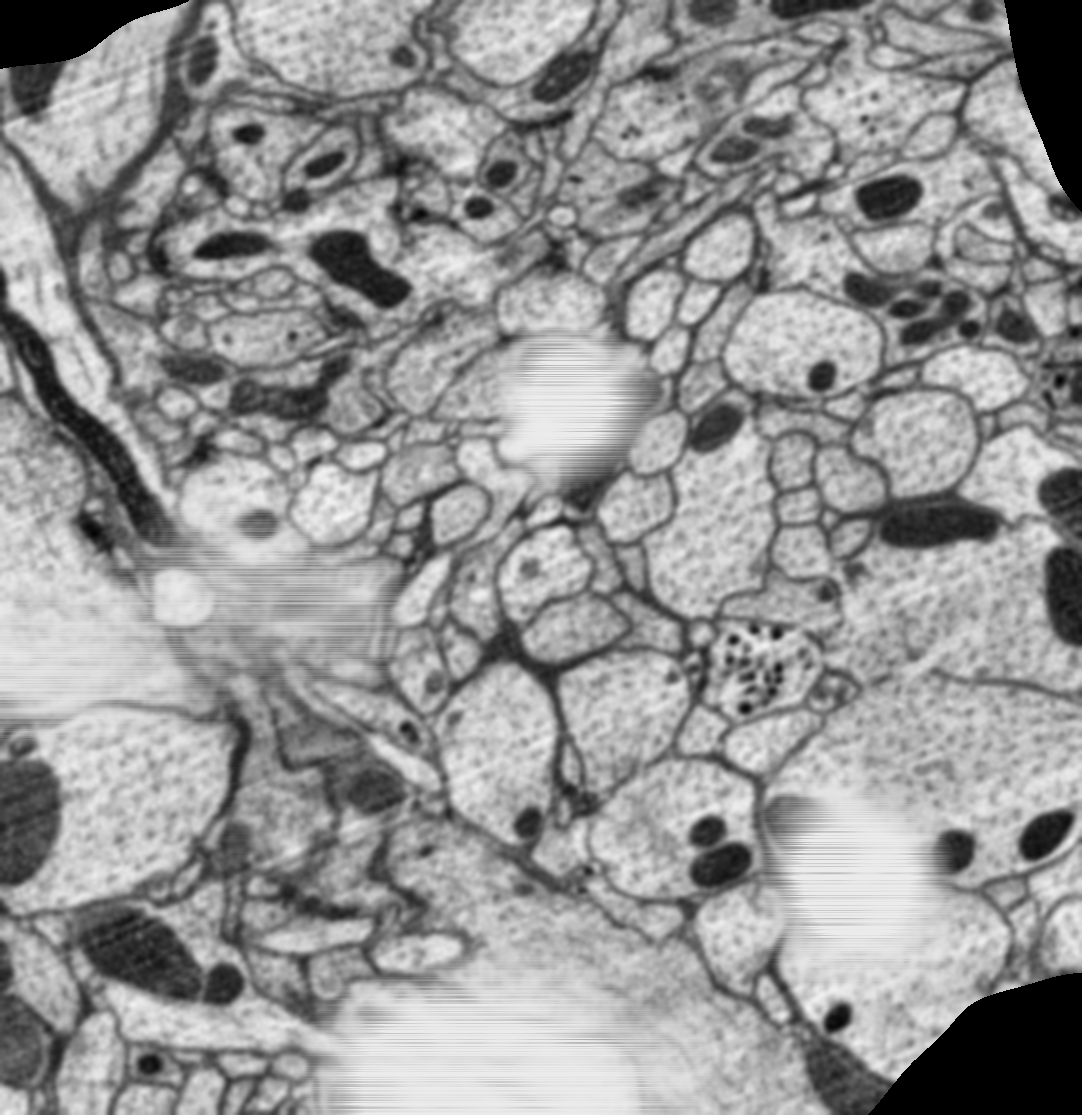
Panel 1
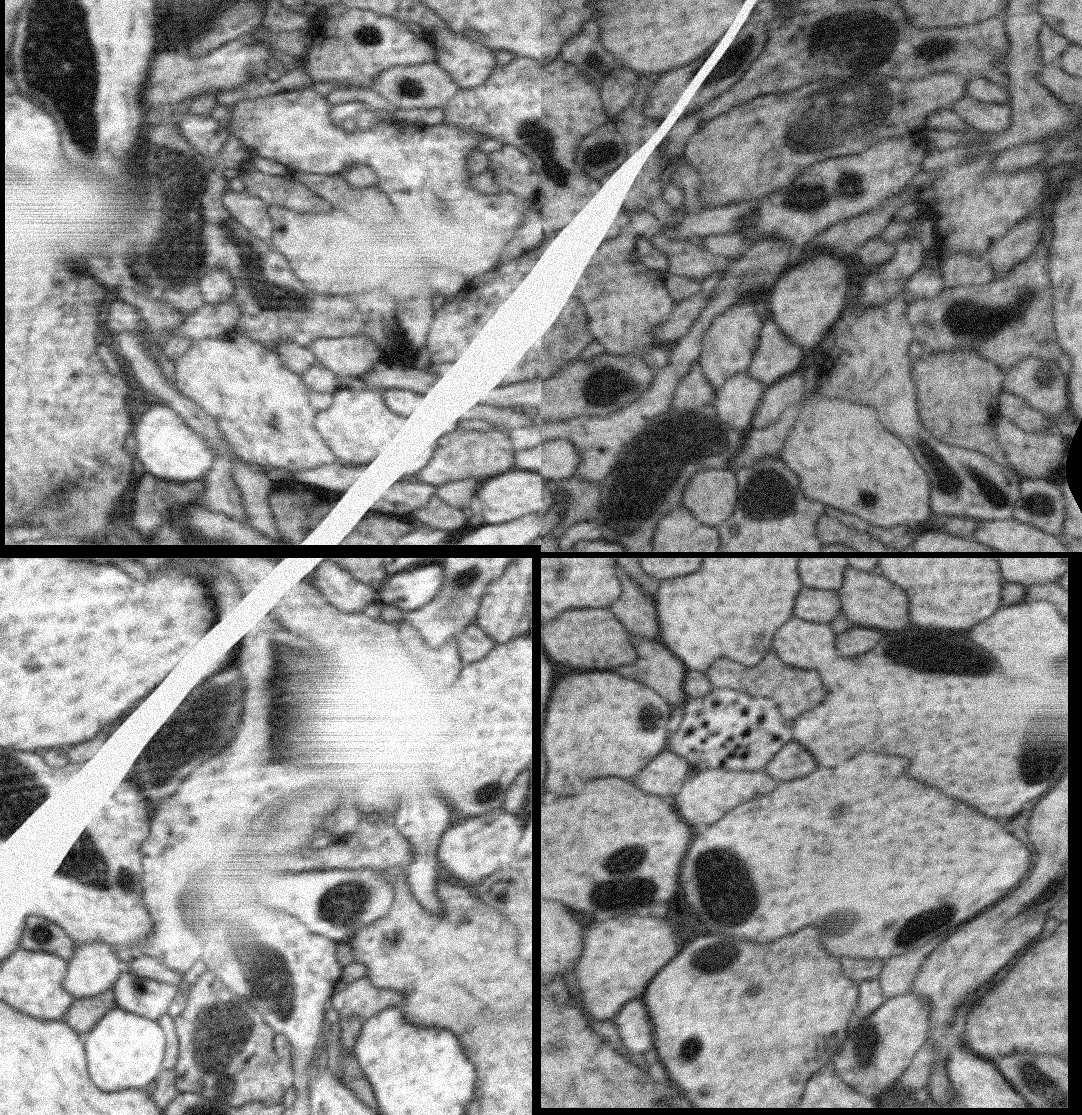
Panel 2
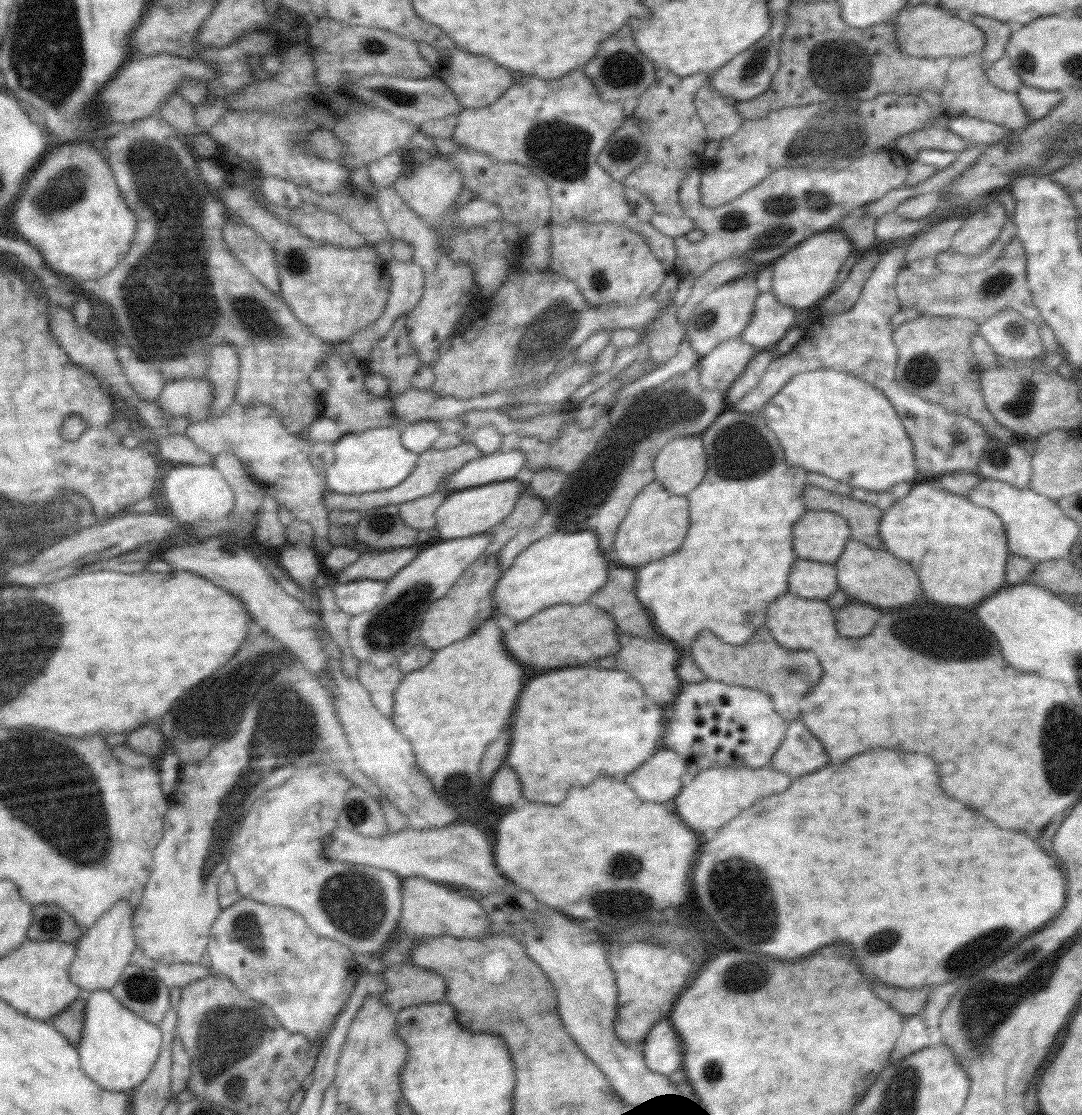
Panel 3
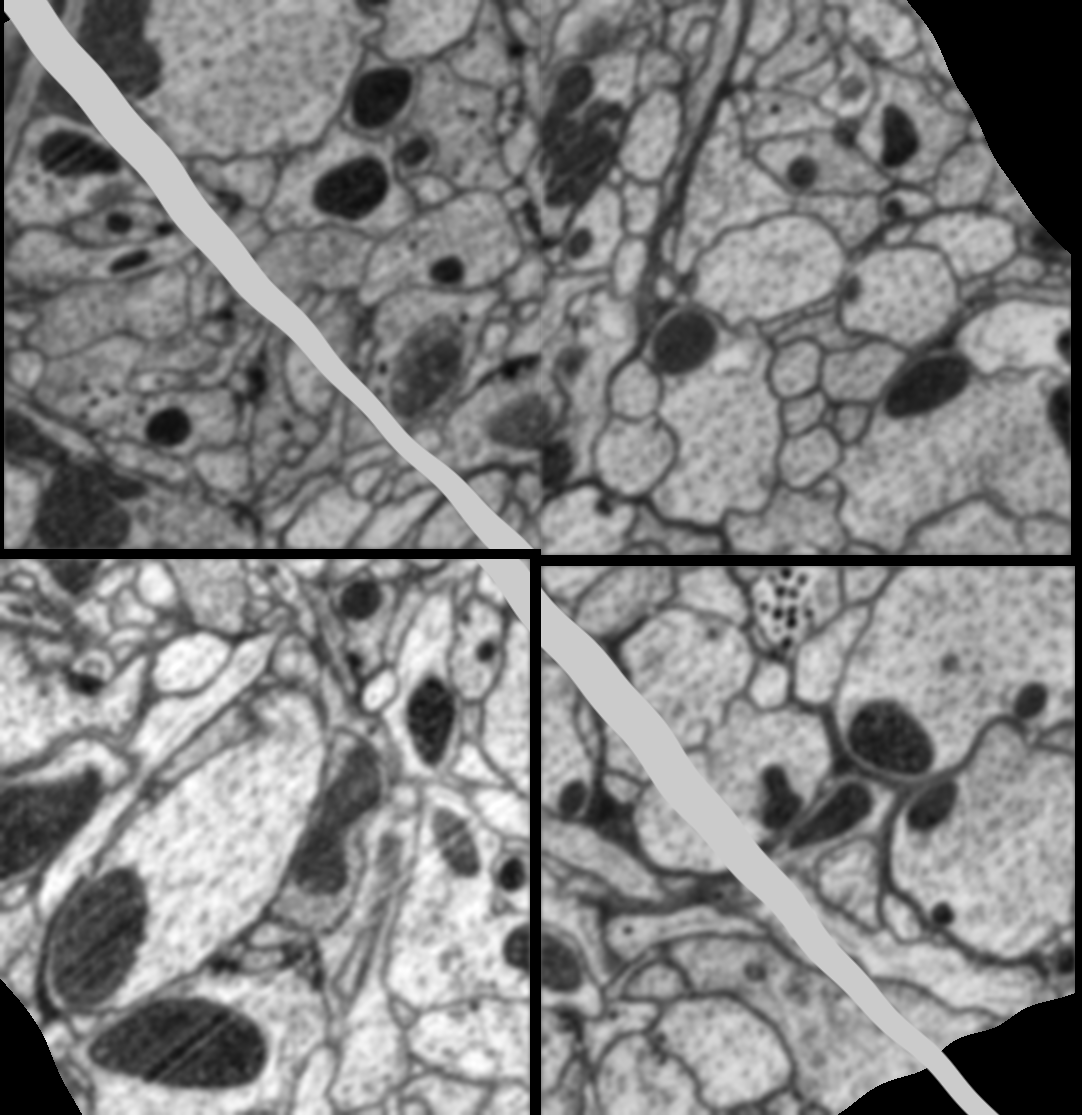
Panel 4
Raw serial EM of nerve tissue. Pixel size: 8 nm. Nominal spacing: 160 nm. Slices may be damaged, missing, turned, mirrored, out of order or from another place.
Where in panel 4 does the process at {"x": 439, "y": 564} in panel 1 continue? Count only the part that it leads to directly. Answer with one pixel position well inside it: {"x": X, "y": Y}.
{"x": 380, "y": 690}

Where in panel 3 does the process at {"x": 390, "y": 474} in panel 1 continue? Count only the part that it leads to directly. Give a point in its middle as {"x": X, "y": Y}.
{"x": 433, "y": 470}

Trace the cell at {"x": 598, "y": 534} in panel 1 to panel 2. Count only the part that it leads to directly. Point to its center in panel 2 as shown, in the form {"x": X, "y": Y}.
{"x": 638, "y": 614}

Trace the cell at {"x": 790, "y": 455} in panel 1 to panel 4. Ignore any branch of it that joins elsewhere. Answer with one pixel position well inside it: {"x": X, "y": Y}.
{"x": 797, "y": 369}

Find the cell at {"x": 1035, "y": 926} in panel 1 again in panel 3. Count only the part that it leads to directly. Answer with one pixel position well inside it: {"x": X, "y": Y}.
{"x": 916, "y": 1036}

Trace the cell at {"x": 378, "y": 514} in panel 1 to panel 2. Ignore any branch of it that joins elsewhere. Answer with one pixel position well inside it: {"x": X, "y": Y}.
{"x": 395, "y": 499}

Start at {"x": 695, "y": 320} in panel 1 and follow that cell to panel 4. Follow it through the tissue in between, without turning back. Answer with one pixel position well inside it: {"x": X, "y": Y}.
{"x": 644, "y": 204}

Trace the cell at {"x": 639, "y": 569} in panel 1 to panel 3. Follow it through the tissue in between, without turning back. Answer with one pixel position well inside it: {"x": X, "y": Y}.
{"x": 642, "y": 426}

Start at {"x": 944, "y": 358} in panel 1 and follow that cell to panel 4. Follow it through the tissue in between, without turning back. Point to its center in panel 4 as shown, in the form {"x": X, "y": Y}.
{"x": 975, "y": 242}

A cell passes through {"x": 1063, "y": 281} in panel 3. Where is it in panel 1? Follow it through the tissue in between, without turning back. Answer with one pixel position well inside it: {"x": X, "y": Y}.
{"x": 1031, "y": 204}

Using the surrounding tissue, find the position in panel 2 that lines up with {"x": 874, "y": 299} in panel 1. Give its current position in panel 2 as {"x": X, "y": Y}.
{"x": 922, "y": 442}

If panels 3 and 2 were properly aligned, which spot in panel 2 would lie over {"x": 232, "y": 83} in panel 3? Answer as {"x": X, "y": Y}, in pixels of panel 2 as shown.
{"x": 233, "y": 72}

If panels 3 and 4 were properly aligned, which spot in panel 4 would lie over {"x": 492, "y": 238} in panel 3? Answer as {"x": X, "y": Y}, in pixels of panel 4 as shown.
{"x": 339, "y": 293}

